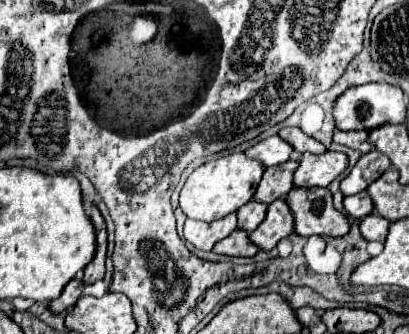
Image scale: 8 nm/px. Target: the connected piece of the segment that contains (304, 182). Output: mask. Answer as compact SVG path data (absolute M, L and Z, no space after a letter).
M326 150L320 156L302 154L298 170L294 172L294 186L328 186L348 166L348 158L342 152Z

